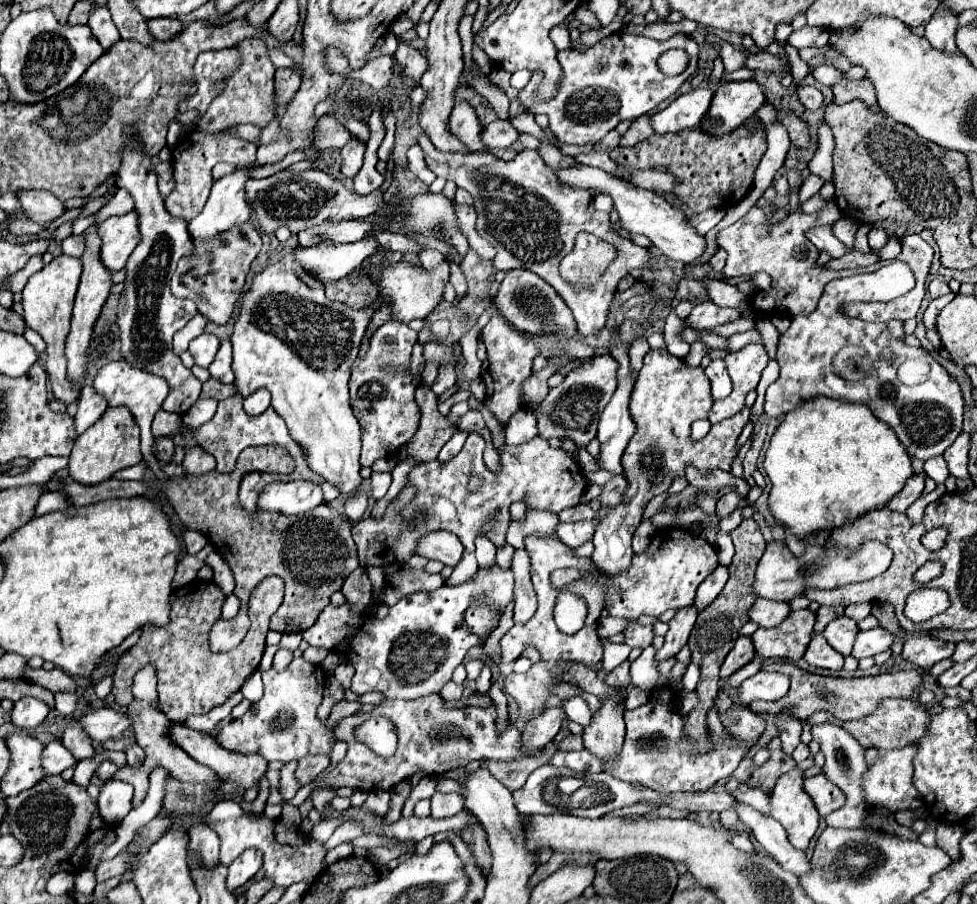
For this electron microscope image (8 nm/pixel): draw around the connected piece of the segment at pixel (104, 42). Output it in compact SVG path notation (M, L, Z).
M96 7L88 19L88 25L104 51L108 51L116 41L120 41L120 33L108 13L108 7Z

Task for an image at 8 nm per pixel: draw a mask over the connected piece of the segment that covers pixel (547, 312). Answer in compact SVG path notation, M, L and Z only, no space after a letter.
M512 269L506 273L504 281L500 283L500 289L498 289L498 295L496 295L496 309L506 317L506 321L510 325L514 325L518 331L530 335L530 337L546 337L546 335L552 335L554 333L554 339L558 343L564 343L566 349L564 351L558 351L554 353L552 357L552 363L534 373L530 377L530 381L524 383L524 405L526 407L536 407L540 405L540 401L548 395L548 377L556 371L560 371L562 367L566 367L570 361L574 359L590 359L596 355L596 349L590 347L590 345L584 345L584 343L578 343L574 339L576 335L576 321L574 321L574 315L572 311L568 309L568 305L562 301L562 297L542 279L538 277L536 273L532 271L524 271L524 269Z

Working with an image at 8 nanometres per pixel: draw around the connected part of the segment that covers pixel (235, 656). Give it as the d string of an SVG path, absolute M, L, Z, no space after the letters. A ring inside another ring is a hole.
M272 575L262 579L250 597L250 631L244 641L232 649L230 653L212 653L208 647L208 631L220 619L224 593L214 581L200 581L190 583L186 587L176 589L170 595L170 623L164 627L146 625L142 631L140 641L126 651L120 659L118 669L114 673L114 687L112 693L118 705L132 703L132 677L136 671L146 665L154 663L158 669L158 695L160 707L172 723L184 723L192 715L208 713L212 707L224 703L232 693L236 693L244 679L256 671L260 665L264 647L266 647L266 633L272 613L280 607L284 595L284 583L280 577Z

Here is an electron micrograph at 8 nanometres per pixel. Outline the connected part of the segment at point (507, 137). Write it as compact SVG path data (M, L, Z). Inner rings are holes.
M494 121L484 127L484 143L488 149L508 149L518 139L518 131L508 121Z

